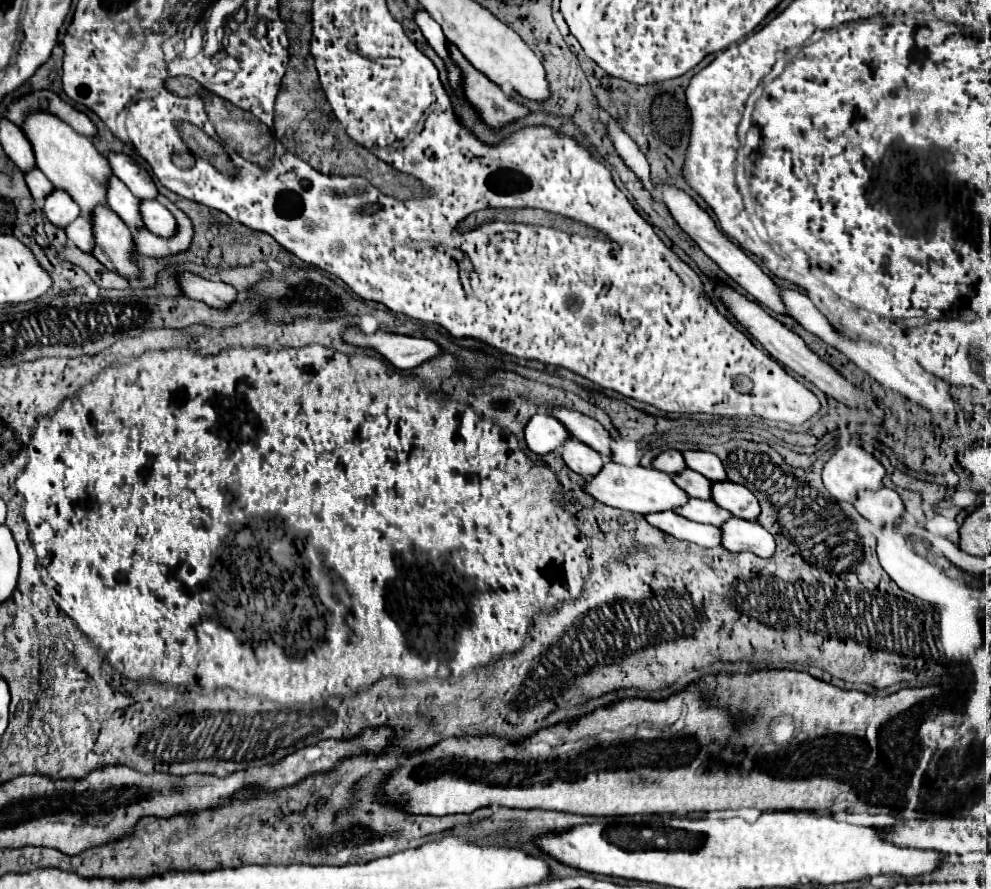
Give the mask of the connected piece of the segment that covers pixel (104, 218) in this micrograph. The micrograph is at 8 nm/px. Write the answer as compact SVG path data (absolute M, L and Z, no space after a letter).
M96 206L90 222L94 232L94 258L108 270L120 272L126 278L138 276L140 272L132 260L132 232L122 218L108 206Z

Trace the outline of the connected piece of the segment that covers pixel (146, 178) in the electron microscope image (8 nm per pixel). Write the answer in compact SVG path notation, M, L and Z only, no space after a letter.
M108 152L106 158L110 162L112 172L132 190L132 194L136 198L156 198L158 190L150 178L150 174L140 164L136 164L128 154Z

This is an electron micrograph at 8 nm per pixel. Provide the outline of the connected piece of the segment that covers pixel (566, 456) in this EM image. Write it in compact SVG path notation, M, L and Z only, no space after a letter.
M566 438L566 442L562 444L562 460L582 478L592 478L592 474L596 474L596 470L600 470L600 466L604 464L598 452L594 452L584 442L578 442L576 438Z

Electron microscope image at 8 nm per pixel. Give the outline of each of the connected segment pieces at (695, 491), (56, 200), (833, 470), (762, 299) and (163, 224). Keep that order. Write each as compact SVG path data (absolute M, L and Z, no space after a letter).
M686 468L686 470L682 470L680 474L672 474L672 480L674 480L674 484L680 486L688 496L710 500L710 498L708 498L708 486L712 486L712 484L710 484L708 478L704 478L702 474L696 474L694 470Z
M54 188L46 198L44 198L44 206L42 206L46 218L62 228L68 226L68 222L72 222L72 218L80 216L80 206L74 202L74 198L62 190L62 188Z
M858 444L840 446L822 468L824 486L844 502L852 502L860 488L880 488L884 474L884 466Z
M666 184L666 186L662 186L662 200L664 200L664 204L668 206L670 214L674 216L674 220L680 224L680 228L682 228L682 230L704 250L704 254L708 254L732 280L736 280L756 302L768 306L768 308L774 310L774 312L786 314L784 304L780 302L778 288L776 288L776 284L772 282L772 278L766 276L766 274L762 272L762 268L760 268L738 244L734 244L728 236L724 236L722 230L716 228L716 224L714 224L714 220L710 218L710 214L708 214L704 208L700 208L692 196L688 196L686 192L678 190L676 186L668 186L668 184Z
M140 200L140 214L144 226L164 238L176 228L176 220L158 200Z

